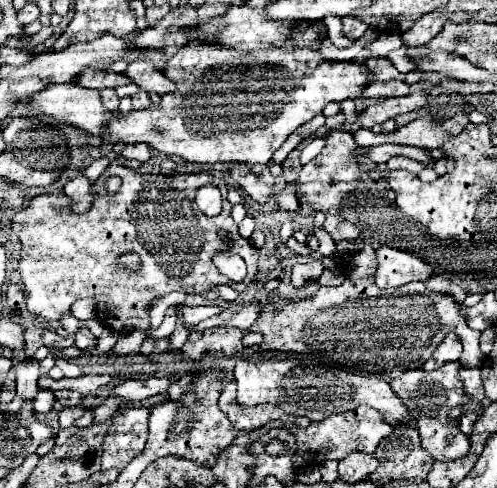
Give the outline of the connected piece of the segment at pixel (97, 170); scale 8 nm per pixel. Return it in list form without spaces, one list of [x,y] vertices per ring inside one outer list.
[[[101,157],[101,159],[93,161],[89,167],[85,167],[85,169],[83,169],[83,175],[93,183],[93,181],[97,181],[97,179],[99,179],[99,175],[107,169],[107,165],[109,165],[107,157]]]

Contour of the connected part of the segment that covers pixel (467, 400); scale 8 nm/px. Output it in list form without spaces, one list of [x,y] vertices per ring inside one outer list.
[[[451,361],[451,363],[445,363],[437,371],[413,369],[413,371],[405,371],[399,379],[391,379],[389,381],[391,389],[409,407],[411,417],[415,419],[415,425],[419,429],[423,449],[429,451],[435,461],[459,459],[459,457],[463,457],[469,451],[469,439],[461,433],[461,427],[457,423],[449,423],[451,409],[459,407],[459,405],[461,405],[463,413],[481,409],[481,403],[465,393],[463,383],[459,379],[459,369],[461,369],[461,363],[459,361]]]

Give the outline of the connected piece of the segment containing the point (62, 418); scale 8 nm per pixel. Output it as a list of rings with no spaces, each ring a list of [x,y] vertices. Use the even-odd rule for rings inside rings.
[[[80,407],[65,408],[59,413],[59,425],[60,430],[68,428],[74,424],[74,422],[81,418],[86,410]]]

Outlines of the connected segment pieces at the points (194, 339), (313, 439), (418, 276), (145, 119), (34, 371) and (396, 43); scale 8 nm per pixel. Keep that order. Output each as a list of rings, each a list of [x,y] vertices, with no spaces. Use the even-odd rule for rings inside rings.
[[[223,326],[213,327],[212,330],[191,333],[187,345],[183,347],[183,351],[187,353],[187,357],[183,359],[201,359],[203,351],[223,351],[227,353],[225,357],[231,357],[235,355],[235,351],[244,349],[242,339],[245,333],[242,330]]]
[[[357,407],[353,411],[335,413],[335,415],[323,419],[319,423],[311,423],[307,429],[291,425],[291,431],[293,431],[295,439],[297,439],[297,455],[299,457],[293,457],[295,467],[297,467],[297,459],[299,461],[303,459],[303,463],[309,463],[309,461],[321,463],[321,461],[327,461],[327,459],[341,461],[351,451],[373,453],[377,449],[379,441],[383,437],[387,437],[393,431],[393,427],[389,423],[385,423],[381,413],[377,413],[375,409],[371,409],[371,407]]]
[[[379,245],[377,253],[377,273],[375,283],[379,289],[387,287],[399,287],[411,281],[427,281],[433,275],[431,265],[421,261],[419,257],[393,249],[389,245]]]
[[[187,43],[187,45],[199,45],[205,49],[179,49],[165,65],[165,75],[175,81],[177,91],[167,93],[159,99],[159,103],[153,103],[151,107],[143,109],[143,111],[131,111],[123,117],[115,117],[109,123],[105,123],[101,127],[101,139],[105,139],[107,143],[125,143],[125,145],[137,145],[137,143],[147,143],[149,149],[159,151],[159,153],[167,153],[167,155],[179,155],[185,161],[197,161],[197,163],[217,163],[217,161],[251,161],[251,163],[267,163],[271,161],[271,155],[277,147],[283,145],[283,141],[289,137],[289,133],[293,133],[299,125],[311,121],[315,115],[319,115],[323,111],[323,107],[329,101],[343,101],[343,99],[357,99],[361,97],[361,89],[369,83],[367,79],[367,69],[359,63],[353,61],[331,61],[325,59],[319,51],[315,49],[261,49],[257,53],[237,53],[237,51],[227,51],[227,49],[213,49],[211,45],[201,45],[201,43]]]
[[[27,359],[27,361],[19,361],[15,365],[15,381],[17,381],[17,393],[27,401],[27,399],[33,399],[39,391],[37,387],[37,379],[41,375],[41,369],[39,369],[39,359]]]
[[[382,33],[379,37],[365,45],[365,49],[368,49],[380,57],[385,57],[389,52],[399,49],[403,45],[400,34],[398,33]]]

